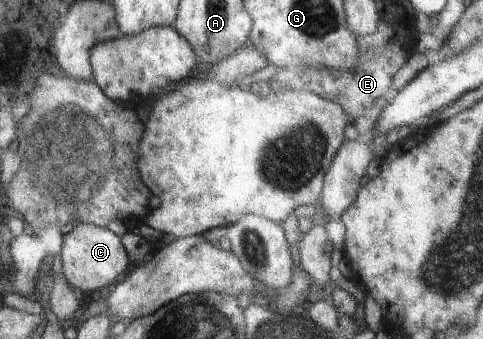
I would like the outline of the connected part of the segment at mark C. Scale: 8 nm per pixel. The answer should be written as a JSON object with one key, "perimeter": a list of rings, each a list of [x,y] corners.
{"perimeter":[[[85,222],[64,233],[59,255],[66,281],[83,295],[105,293],[127,271],[130,263],[118,234]]]}

